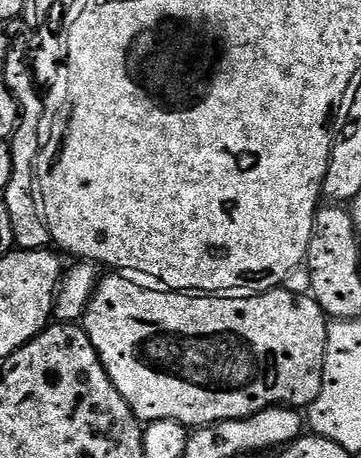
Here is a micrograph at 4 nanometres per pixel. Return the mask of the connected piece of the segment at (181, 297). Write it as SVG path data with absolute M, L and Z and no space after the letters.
M108 273L101 278L96 284L96 292L93 293L92 299L88 302L88 308L84 311L82 326L85 333L90 337L90 341L94 345L94 349L98 353L98 357L102 361L102 365L106 369L106 373L110 377L110 381L114 385L114 389L118 389L118 393L122 393L122 397L126 401L126 405L130 405L130 409L135 413L141 424L149 425L154 422L172 421L178 422L187 429L199 429L209 427L212 424L220 422L230 422L232 419L246 419L260 411L265 411L268 407L290 407L293 409L307 409L311 407L314 400L318 397L318 393L322 393L322 373L324 372L324 354L326 353L326 345L328 344L328 324L329 316L325 315L324 310L317 305L315 299L311 295L295 295L283 289L271 289L269 291L261 291L259 293L244 293L239 297L228 297L232 299L222 299L226 297L217 297L212 293L185 293L180 289L159 289L155 291L152 287L143 287L140 283L135 283L135 278L129 277L124 273Z

